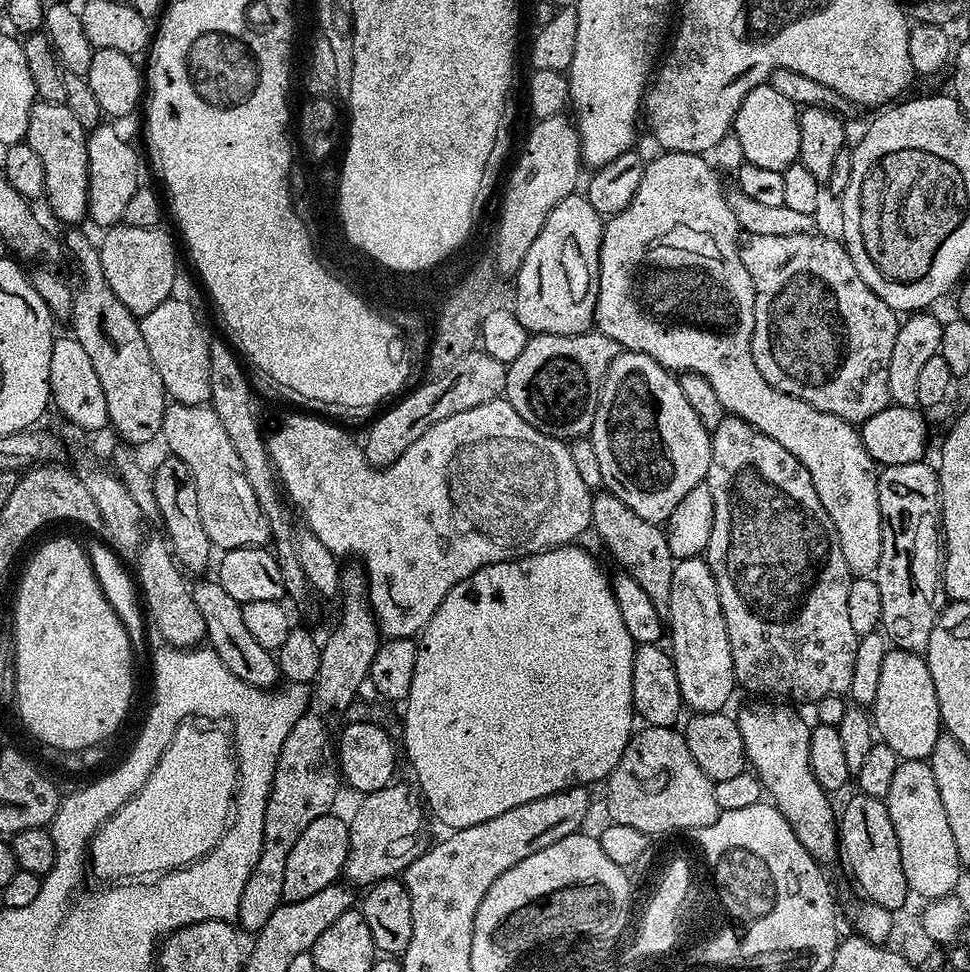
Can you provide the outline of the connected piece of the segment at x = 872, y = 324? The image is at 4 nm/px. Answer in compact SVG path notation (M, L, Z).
M812 232L785 236L744 234L738 241L742 266L750 270L756 287L752 335L754 362L770 386L859 426L890 403L888 371L894 354L898 316L874 294L874 290L870 290L870 286L866 286L866 282L862 282L862 274L858 274L847 248L839 239L816 235Z

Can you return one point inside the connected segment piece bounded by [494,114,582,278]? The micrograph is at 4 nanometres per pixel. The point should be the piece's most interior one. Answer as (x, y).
(548, 168)

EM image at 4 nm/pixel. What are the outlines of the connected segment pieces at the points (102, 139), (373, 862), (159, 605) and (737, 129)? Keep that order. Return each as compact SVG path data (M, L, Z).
M108 122L101 123L99 126L88 132L88 215L89 221L100 227L100 230L115 228L121 223L126 214L126 205L130 203L130 197L134 190L142 187L140 180L140 160L136 157L136 152L120 137L120 132L116 128L111 128Z
M393 782L382 790L367 793L361 799L364 801L357 806L356 813L348 820L348 857L344 863L342 876L349 885L371 886L377 884L379 880L391 880L399 877L421 856L425 848L429 847L428 828L424 825L426 812L417 793L413 789L412 792L406 785Z
M149 535L140 545L135 556L136 570L134 568L134 572L138 577L138 588L142 593L142 600L147 611L152 611L152 620L156 623L161 638L164 639L161 641L173 648L191 648L199 645L205 639L202 614L198 606L194 606L189 581L184 581L185 573L172 555L167 539L160 537L159 540L158 537Z
M771 83L760 84L754 90L742 98L742 106L738 106L738 114L734 125L734 137L740 143L740 152L743 159L754 166L762 166L766 170L778 170L783 172L790 165L797 163L800 158L800 118L797 105L790 102L790 98L778 94Z

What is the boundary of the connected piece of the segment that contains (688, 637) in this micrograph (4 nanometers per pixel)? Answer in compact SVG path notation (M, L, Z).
M691 556L685 560L676 560L676 569L670 582L670 610L666 617L670 629L670 655L674 670L678 674L678 686L687 707L697 712L722 712L729 706L728 699L732 691L737 691L734 674L734 658L730 654L730 634L726 634L726 618L722 618L722 602L718 602L718 586L710 570L707 559Z

